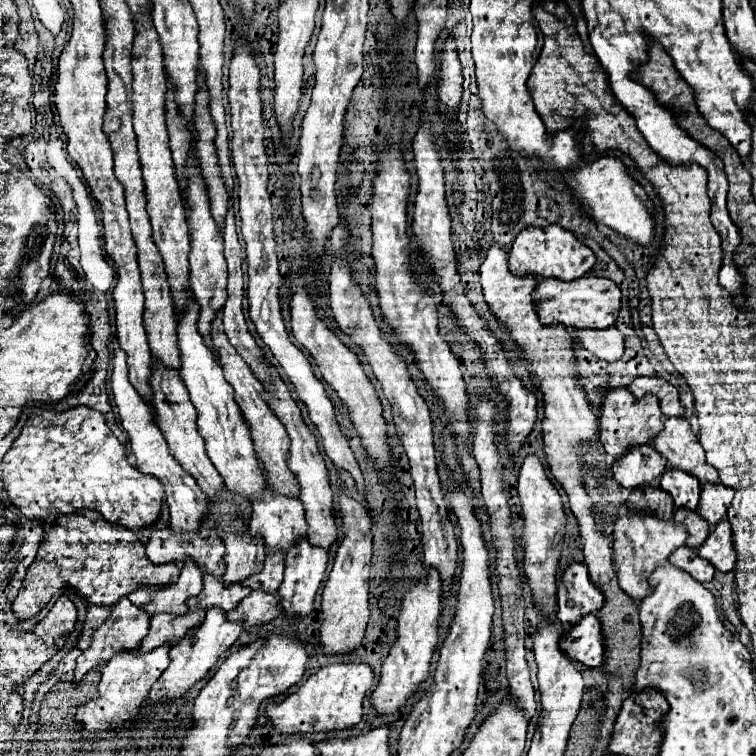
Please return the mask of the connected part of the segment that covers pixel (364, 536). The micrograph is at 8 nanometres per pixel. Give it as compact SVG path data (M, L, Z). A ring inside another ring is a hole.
M340 492L340 506L342 506L342 526L346 538L338 546L338 554L324 584L322 592L322 626L320 626L320 646L326 654L348 654L356 650L366 632L368 624L368 580L370 580L370 556L372 556L372 534L370 526L372 520L368 518L366 508L356 502L354 498Z

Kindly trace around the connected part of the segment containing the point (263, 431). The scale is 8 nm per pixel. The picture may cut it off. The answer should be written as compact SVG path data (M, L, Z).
M218 314L218 318L214 320L212 326L214 326L212 340L216 344L216 350L218 350L222 366L224 366L224 378L234 388L236 402L238 402L238 406L242 410L242 416L244 416L246 424L250 426L250 434L252 434L252 440L254 440L254 450L256 450L256 456L260 458L260 462L264 464L268 484L272 486L272 490L276 490L276 492L280 492L280 494L284 494L288 498L298 498L300 496L300 484L296 482L296 476L288 470L288 464L286 464L286 454L288 454L288 446L290 446L288 432L286 432L284 424L276 418L272 408L268 406L268 402L262 398L264 386L256 380L256 376L252 374L248 364L236 352L236 348L228 342L228 336L224 334L224 328L222 328L222 314Z

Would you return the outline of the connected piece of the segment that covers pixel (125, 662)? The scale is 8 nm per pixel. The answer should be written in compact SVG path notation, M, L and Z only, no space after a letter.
M160 646L148 654L138 654L138 650L126 650L116 654L112 662L108 662L102 668L100 672L102 676L98 682L98 698L84 704L78 712L78 722L82 722L82 730L88 732L88 734L82 734L82 740L102 740L106 738L108 730L120 730L134 720L148 690L166 670L170 662L168 652L170 652L170 646Z

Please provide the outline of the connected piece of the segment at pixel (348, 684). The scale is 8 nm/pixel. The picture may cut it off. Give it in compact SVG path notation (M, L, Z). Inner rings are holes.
M328 664L312 674L296 694L280 704L268 704L266 714L278 734L312 736L312 732L348 730L362 720L362 700L372 688L374 676L368 664Z

